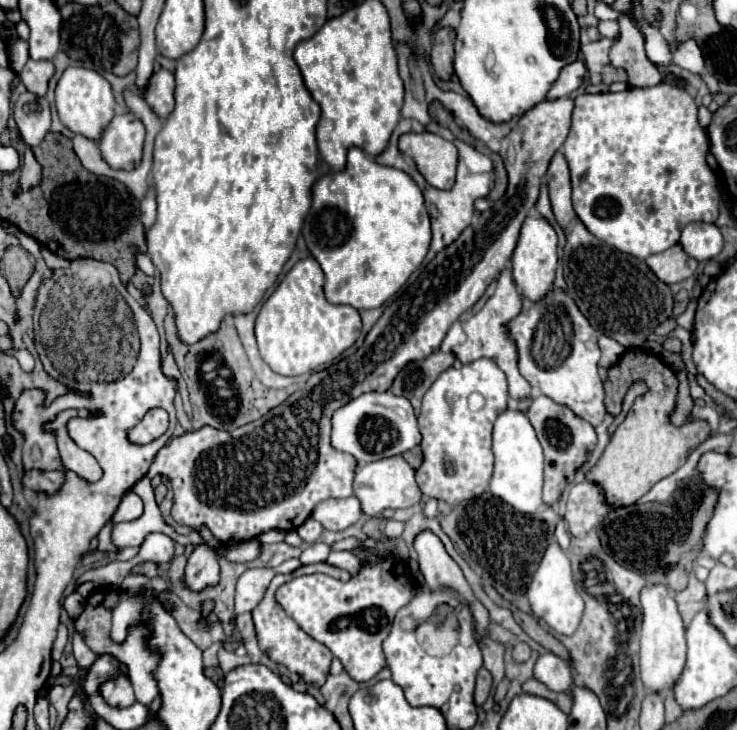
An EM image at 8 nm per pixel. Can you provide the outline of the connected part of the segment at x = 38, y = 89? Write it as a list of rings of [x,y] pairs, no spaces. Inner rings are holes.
[[[28,59],[28,63],[20,71],[20,79],[22,79],[24,87],[30,93],[40,95],[40,97],[46,95],[48,81],[50,81],[52,75],[54,75],[52,61],[34,61],[34,59]]]

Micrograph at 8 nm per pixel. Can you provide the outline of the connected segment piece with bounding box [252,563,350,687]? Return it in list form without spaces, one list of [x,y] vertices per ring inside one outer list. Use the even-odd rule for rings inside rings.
[[[316,563],[316,565],[306,565],[306,567],[300,567],[296,569],[294,573],[288,573],[288,575],[276,575],[270,583],[270,587],[266,589],[262,601],[252,609],[252,619],[254,619],[254,627],[256,627],[256,639],[260,643],[260,649],[278,665],[284,665],[288,671],[292,673],[298,673],[306,683],[312,683],[316,687],[322,687],[324,685],[324,679],[328,677],[328,671],[330,671],[330,661],[332,661],[332,653],[328,651],[328,647],[324,647],[322,643],[318,643],[316,639],[312,639],[308,633],[304,633],[282,609],[280,605],[276,603],[274,599],[274,593],[276,589],[282,585],[282,583],[288,583],[296,577],[302,577],[306,573],[324,573],[324,575],[330,575],[330,577],[336,577],[340,581],[348,581],[350,579],[350,573],[344,571],[344,569],[338,569],[338,567],[332,567],[328,563]]]

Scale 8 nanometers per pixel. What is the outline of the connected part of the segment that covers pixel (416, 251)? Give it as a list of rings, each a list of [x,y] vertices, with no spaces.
[[[358,147],[348,151],[348,165],[344,171],[324,175],[312,191],[312,207],[306,215],[302,235],[326,275],[326,299],[334,305],[350,305],[354,309],[380,307],[408,281],[428,253],[432,233],[422,191],[410,175],[394,167],[378,165]]]

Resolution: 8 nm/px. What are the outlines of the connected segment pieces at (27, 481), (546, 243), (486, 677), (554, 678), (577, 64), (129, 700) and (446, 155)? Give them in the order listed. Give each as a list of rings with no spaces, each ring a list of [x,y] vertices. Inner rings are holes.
[[[28,471],[22,477],[24,487],[28,487],[32,491],[44,491],[48,495],[52,495],[54,491],[58,491],[60,485],[62,485],[62,481],[64,481],[64,473],[60,473],[60,471],[50,471],[50,473]]]
[[[526,217],[518,245],[512,255],[512,271],[514,271],[514,283],[520,287],[522,295],[530,301],[538,301],[544,297],[552,285],[554,285],[554,271],[556,271],[556,245],[558,237],[554,227],[544,217]]]
[[[482,667],[478,671],[478,679],[476,679],[476,691],[474,691],[474,703],[480,707],[488,695],[490,695],[490,687],[492,687],[492,675]]]
[[[542,653],[534,665],[534,677],[552,691],[570,691],[572,675],[566,661],[554,653]]]
[[[578,59],[570,65],[566,65],[562,71],[560,71],[560,77],[558,81],[550,87],[546,99],[552,101],[552,99],[562,99],[562,97],[570,97],[570,93],[574,93],[582,81],[584,81],[584,73],[586,73],[586,67],[584,63]]]
[[[124,675],[116,677],[114,681],[106,681],[102,685],[102,695],[110,705],[116,705],[116,707],[128,707],[136,701],[132,685]]]
[[[406,133],[400,137],[400,151],[412,157],[418,171],[436,189],[452,189],[456,179],[458,149],[434,133]]]

